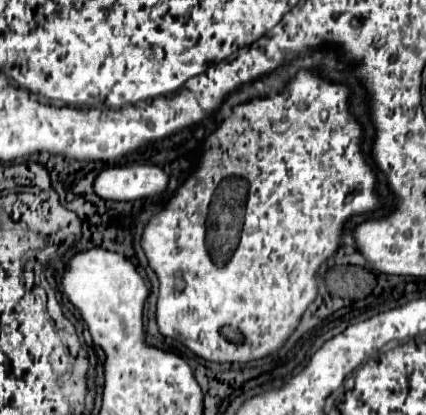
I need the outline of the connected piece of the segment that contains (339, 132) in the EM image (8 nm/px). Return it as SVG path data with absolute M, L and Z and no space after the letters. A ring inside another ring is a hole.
M299 71L297 77L289 83L289 87L281 95L270 95L251 101L245 105L234 108L227 117L224 117L221 127L207 137L205 141L205 153L201 159L201 165L193 179L189 179L185 185L181 185L175 193L175 197L169 201L169 205L149 221L143 232L143 249L149 259L149 267L159 277L159 299L157 299L157 325L161 335L179 339L187 349L191 349L195 355L207 359L207 361L251 361L261 359L273 351L277 351L291 331L297 327L297 321L301 319L301 313L307 309L307 305L317 295L317 269L327 261L339 247L339 235L345 225L345 221L357 213L367 213L379 207L379 199L373 193L373 173L367 165L359 143L361 143L361 127L359 123L347 113L347 95L349 91L341 85L333 85L325 79L321 79L313 71ZM305 95L311 95L311 107L305 103Z

